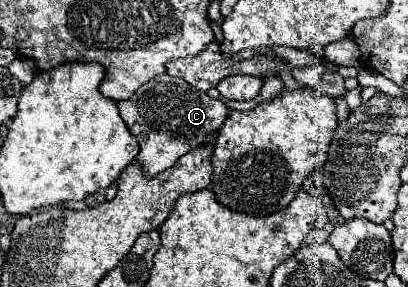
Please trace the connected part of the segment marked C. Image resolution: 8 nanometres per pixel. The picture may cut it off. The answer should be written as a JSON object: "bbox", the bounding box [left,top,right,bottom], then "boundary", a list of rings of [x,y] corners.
{"bbox":[117,75,229,177],"boundary":[[[157,75],[145,83],[133,97],[117,103],[121,117],[131,129],[131,135],[137,137],[139,155],[137,163],[141,165],[145,177],[155,177],[165,169],[173,167],[179,157],[185,153],[203,147],[211,141],[211,135],[225,123],[229,111],[219,99],[211,99],[207,93],[201,93],[189,87],[183,79]]]}

